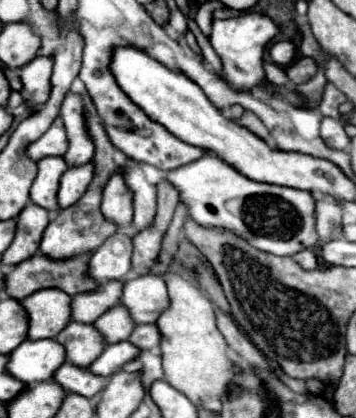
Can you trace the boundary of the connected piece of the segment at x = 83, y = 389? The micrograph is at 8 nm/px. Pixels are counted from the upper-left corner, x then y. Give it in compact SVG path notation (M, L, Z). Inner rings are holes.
M64 363L54 379L64 387L68 389L70 393L78 393L78 395L84 395L84 397L94 397L96 393L102 391L104 383L106 383L106 377L100 377L100 375L90 375L90 369L82 369L82 367L74 367L72 363Z

